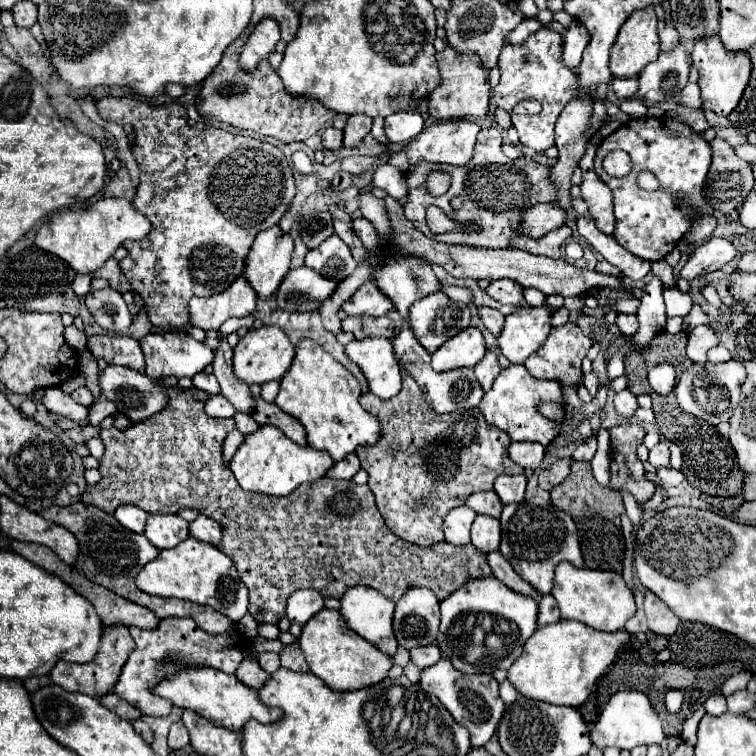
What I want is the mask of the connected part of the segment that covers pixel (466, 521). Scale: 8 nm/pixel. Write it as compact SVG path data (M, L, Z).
M466 504L452 508L444 518L444 534L446 542L462 546L470 542L470 526L476 518L476 512L472 512Z

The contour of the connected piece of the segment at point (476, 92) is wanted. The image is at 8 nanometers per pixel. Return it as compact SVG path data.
M446 46L436 54L440 68L440 86L434 88L430 96L430 116L436 120L452 120L452 118L484 118L488 112L490 84L488 84L488 68L474 54L460 54L452 46Z

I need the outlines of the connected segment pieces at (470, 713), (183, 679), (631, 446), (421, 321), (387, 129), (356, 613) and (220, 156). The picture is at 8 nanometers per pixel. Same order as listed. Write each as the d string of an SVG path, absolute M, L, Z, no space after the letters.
M442 658L434 666L422 670L420 686L424 692L438 696L438 700L448 708L448 712L452 712L452 716L456 716L456 720L470 730L472 746L476 746L476 748L484 746L492 738L492 734L496 732L506 706L498 694L498 682L494 676L490 676L490 674L464 674L452 666L450 658Z
M182 668L180 674L174 676L172 680L160 682L154 688L154 692L170 700L174 706L192 710L204 716L206 720L212 720L212 724L220 724L222 728L228 728L234 732L242 732L246 722L252 718L262 724L272 724L272 722L278 722L284 714L280 708L276 710L276 708L266 706L256 694L256 690L250 686L244 686L240 680L236 680L236 676L208 670L208 668Z
M620 424L610 430L612 448L612 470L610 482L616 490L628 490L638 502L646 502L654 496L656 488L646 478L644 464L636 454L636 446L644 440L644 428L640 424Z
M434 292L412 304L408 318L418 342L434 354L448 338L470 326L470 308L452 302L442 292Z
M398 110L384 118L384 134L390 142L408 142L424 128L424 120L418 112Z
M350 588L340 600L340 612L348 626L362 638L380 648L386 656L394 658L398 642L392 630L394 602L372 588Z
M106 96L96 102L96 108L104 120L128 122L136 128L132 154L140 168L140 186L132 204L152 222L152 232L146 240L124 242L128 256L120 260L122 274L130 280L132 290L144 300L152 326L182 328L188 324L188 300L192 296L214 296L224 292L242 274L246 254L256 234L280 222L296 194L292 168L282 150L274 144L218 130L206 122L188 126L186 108L176 102L152 106L134 98Z

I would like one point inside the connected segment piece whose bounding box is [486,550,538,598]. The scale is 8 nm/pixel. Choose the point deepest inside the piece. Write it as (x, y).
(502, 570)

